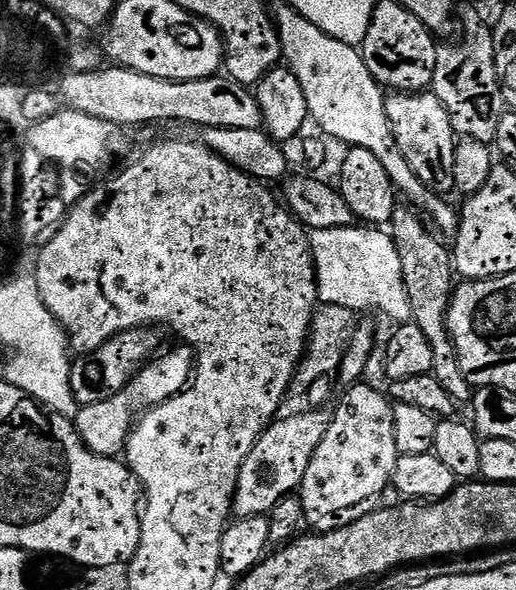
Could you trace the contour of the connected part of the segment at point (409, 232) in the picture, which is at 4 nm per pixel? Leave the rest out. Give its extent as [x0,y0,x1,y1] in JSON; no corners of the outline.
[391,205,474,404]

